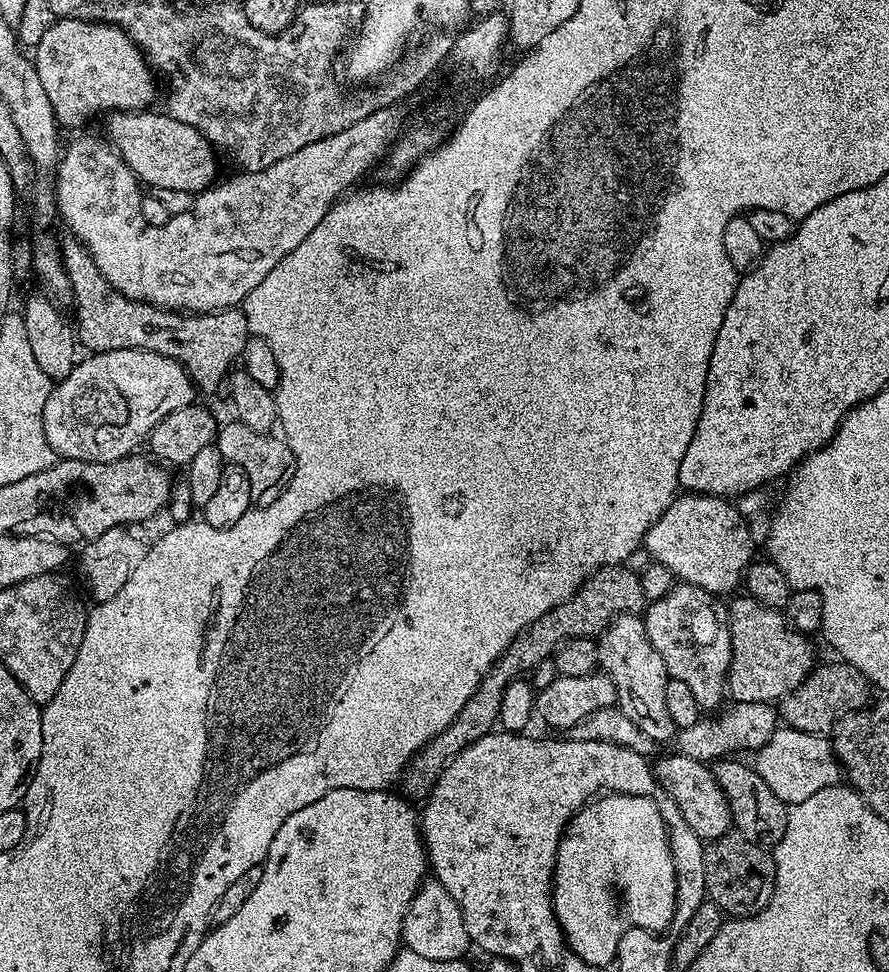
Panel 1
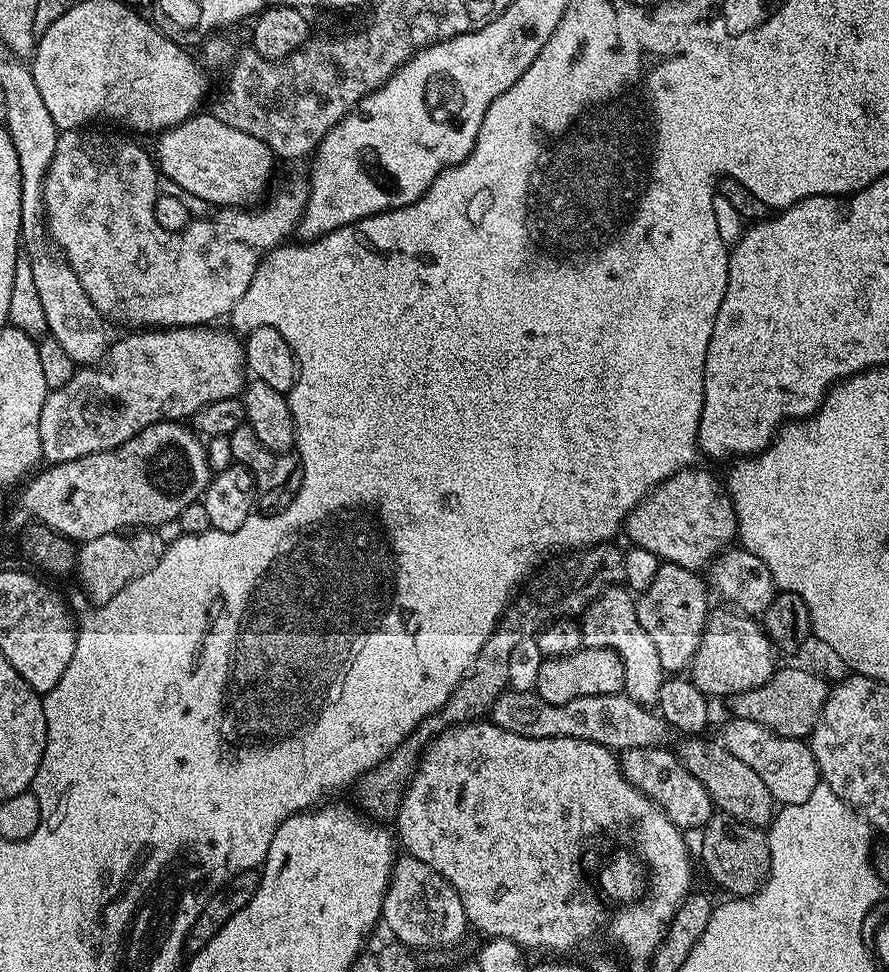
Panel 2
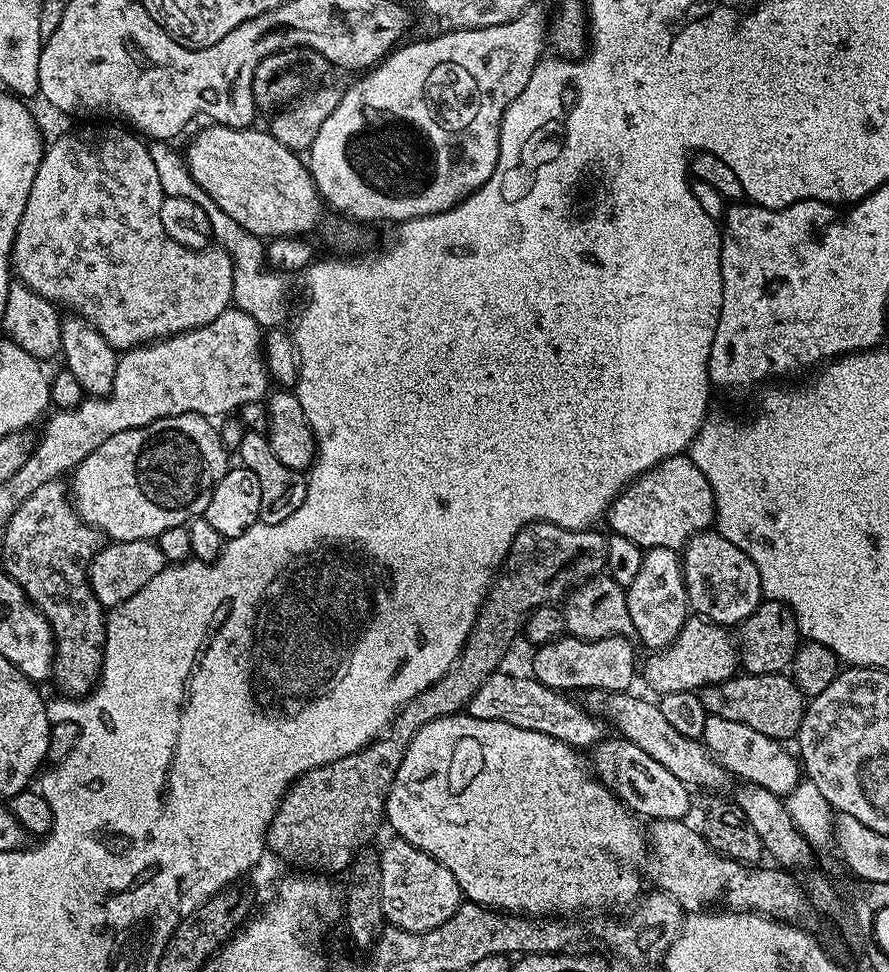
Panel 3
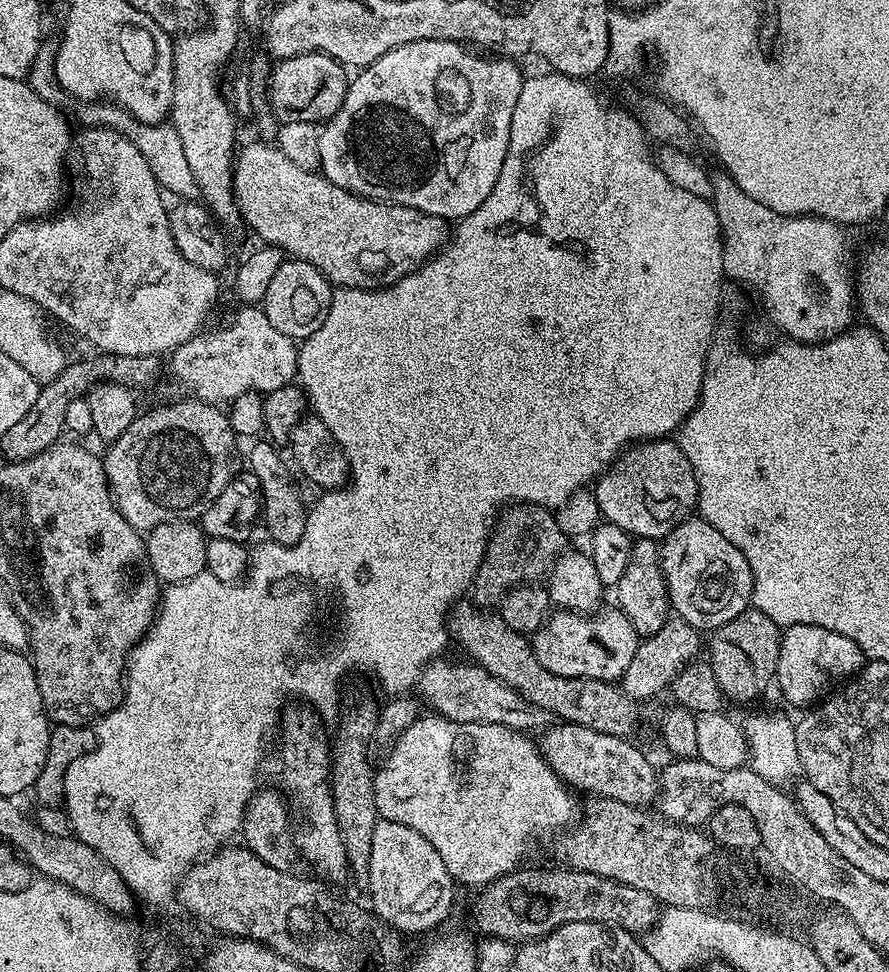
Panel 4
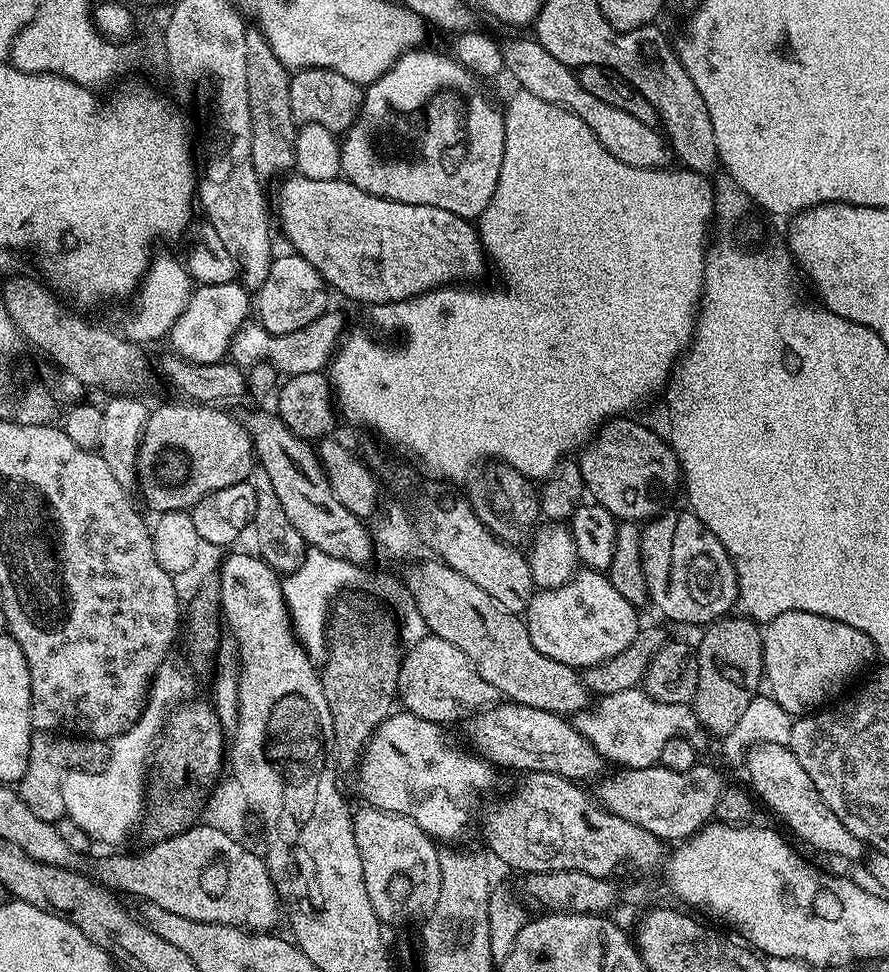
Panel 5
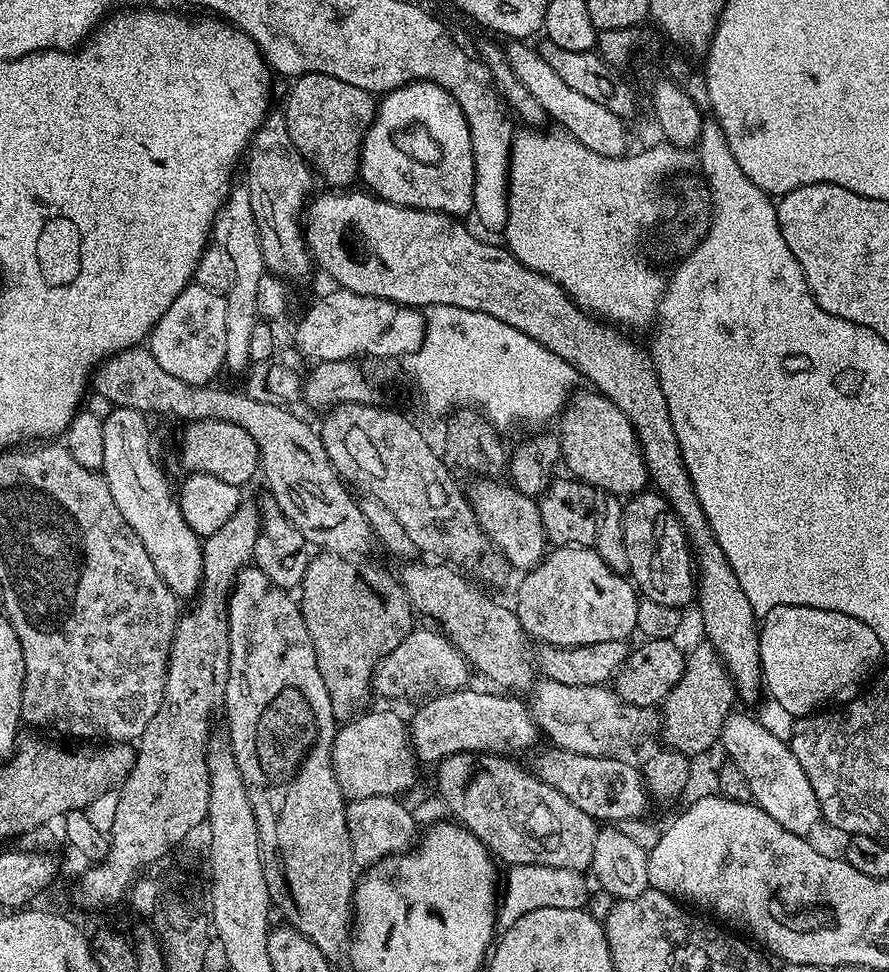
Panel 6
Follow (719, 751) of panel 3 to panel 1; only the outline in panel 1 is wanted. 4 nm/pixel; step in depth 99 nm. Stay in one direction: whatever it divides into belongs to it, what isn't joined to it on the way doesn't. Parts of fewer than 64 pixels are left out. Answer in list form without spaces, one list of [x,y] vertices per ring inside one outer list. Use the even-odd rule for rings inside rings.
[[[780,726],[761,748],[755,749],[754,756],[756,773],[760,775],[762,782],[766,782],[766,786],[770,786],[770,790],[774,790],[774,794],[785,806],[806,802],[810,794],[818,794],[818,790],[826,790],[840,784],[842,780],[840,760],[827,735],[815,736]]]

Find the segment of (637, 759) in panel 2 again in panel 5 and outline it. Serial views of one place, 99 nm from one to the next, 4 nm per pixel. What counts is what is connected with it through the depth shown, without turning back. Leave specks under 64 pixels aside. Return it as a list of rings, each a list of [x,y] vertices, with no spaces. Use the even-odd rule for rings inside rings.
[[[497,702],[491,708],[483,709],[465,719],[462,727],[468,735],[467,743],[485,760],[499,769],[513,768],[519,774],[530,772],[553,772],[573,782],[595,781],[605,775],[606,761],[587,740],[571,719],[554,714],[550,710],[534,710],[534,706],[522,706],[511,702]]]

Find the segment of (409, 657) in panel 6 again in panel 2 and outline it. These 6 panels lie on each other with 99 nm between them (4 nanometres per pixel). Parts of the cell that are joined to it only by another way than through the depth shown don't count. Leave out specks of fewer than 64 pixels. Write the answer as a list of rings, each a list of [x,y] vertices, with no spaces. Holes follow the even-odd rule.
[[[505,690],[492,704],[491,723],[502,730],[522,734],[526,738],[578,738],[598,746],[606,746],[619,754],[631,748],[659,748],[667,745],[668,724],[651,707],[636,704],[623,691],[574,698],[574,702],[551,704],[535,690],[512,692]]]

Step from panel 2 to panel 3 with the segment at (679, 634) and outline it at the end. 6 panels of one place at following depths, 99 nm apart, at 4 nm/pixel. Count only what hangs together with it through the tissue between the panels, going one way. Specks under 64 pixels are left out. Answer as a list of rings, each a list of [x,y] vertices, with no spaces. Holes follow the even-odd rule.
[[[658,546],[645,551],[642,567],[626,589],[626,610],[630,610],[635,639],[640,639],[648,650],[665,648],[678,638],[682,626],[688,621],[690,609],[684,581],[684,561],[677,549]]]

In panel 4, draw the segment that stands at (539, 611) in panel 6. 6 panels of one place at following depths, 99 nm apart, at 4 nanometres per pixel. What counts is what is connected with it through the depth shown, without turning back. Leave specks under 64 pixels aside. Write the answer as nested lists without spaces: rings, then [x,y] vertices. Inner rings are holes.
[[[615,606],[606,608],[595,614],[581,614],[563,610],[553,611],[545,620],[543,628],[539,628],[530,637],[534,658],[538,658],[538,662],[542,662],[542,666],[546,666],[546,670],[550,670],[550,674],[558,674],[562,678],[619,681],[620,677],[626,674],[626,666],[630,666],[630,662],[634,662],[638,637],[634,626],[630,626],[630,618],[626,618],[626,614],[622,614],[620,609]]]

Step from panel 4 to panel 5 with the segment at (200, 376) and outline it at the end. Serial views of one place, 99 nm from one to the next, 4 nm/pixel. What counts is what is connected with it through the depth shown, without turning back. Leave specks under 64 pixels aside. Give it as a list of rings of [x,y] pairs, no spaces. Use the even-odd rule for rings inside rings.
[[[333,310],[324,311],[317,320],[310,322],[304,329],[277,336],[272,336],[259,322],[248,322],[237,330],[232,340],[230,360],[231,363],[245,370],[250,369],[254,364],[269,363],[284,378],[311,372],[324,372],[332,363],[336,349],[345,335],[343,332],[344,316]]]

